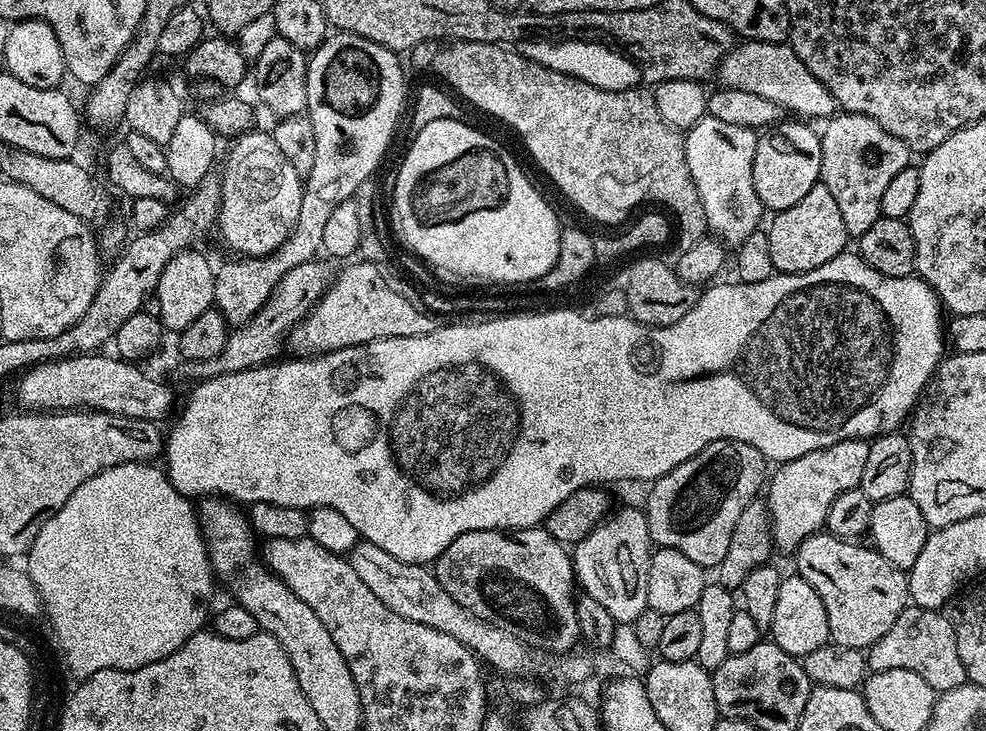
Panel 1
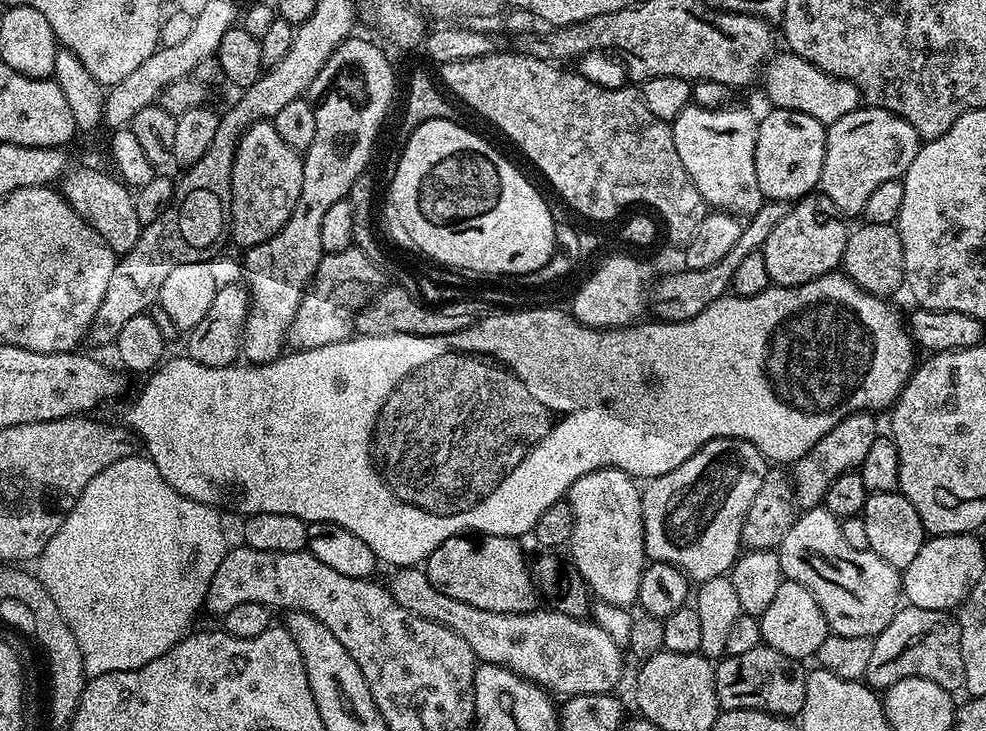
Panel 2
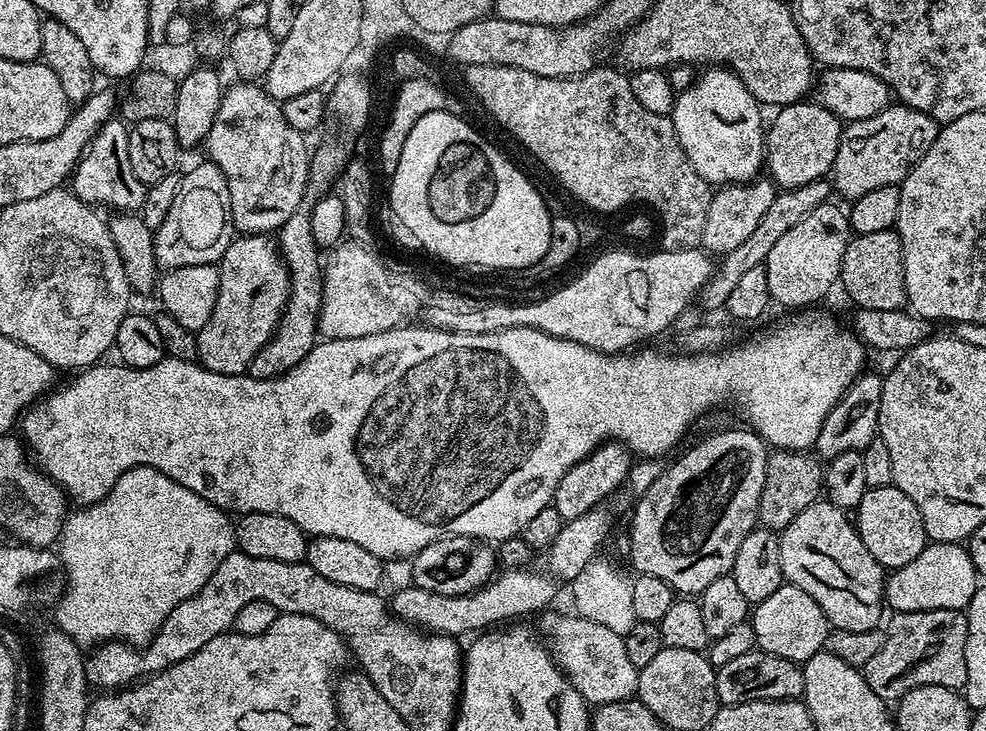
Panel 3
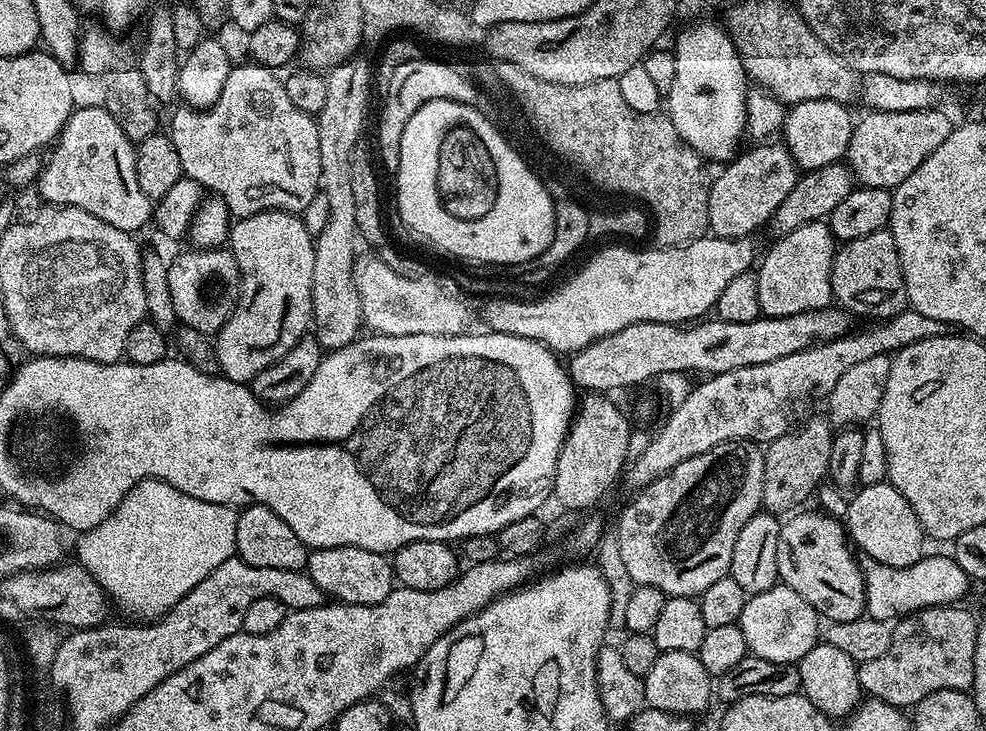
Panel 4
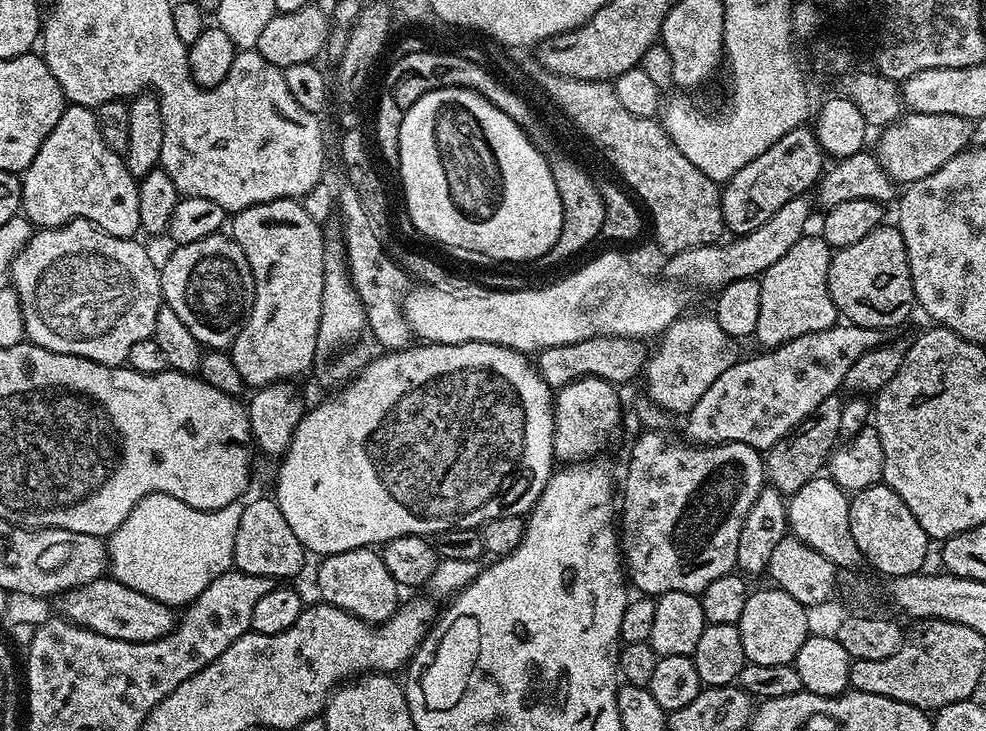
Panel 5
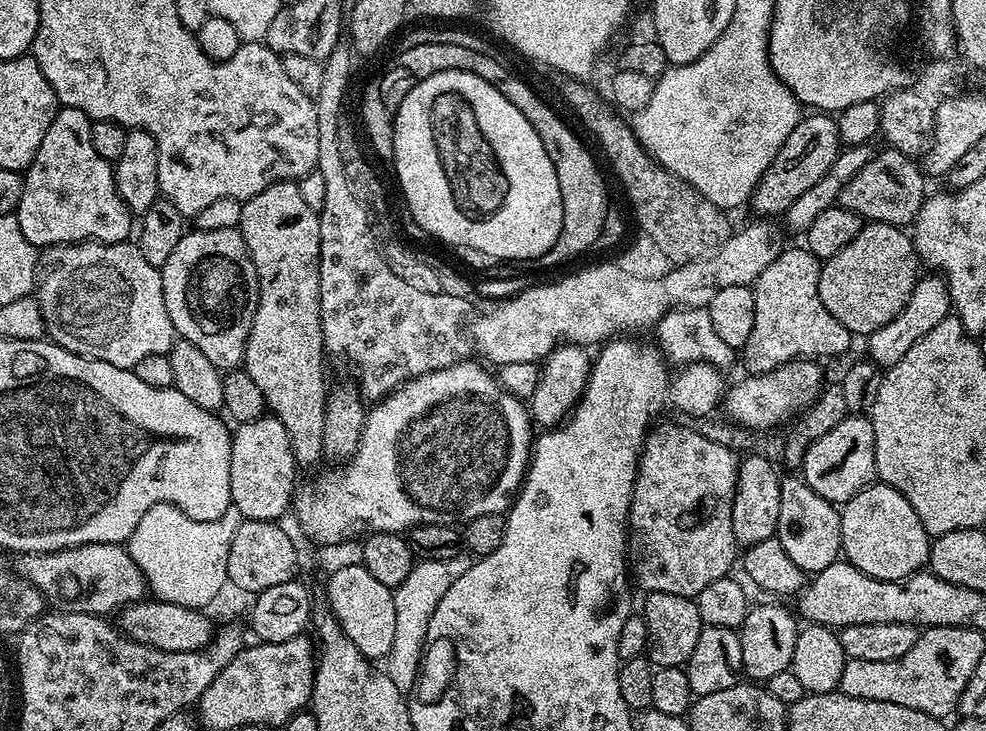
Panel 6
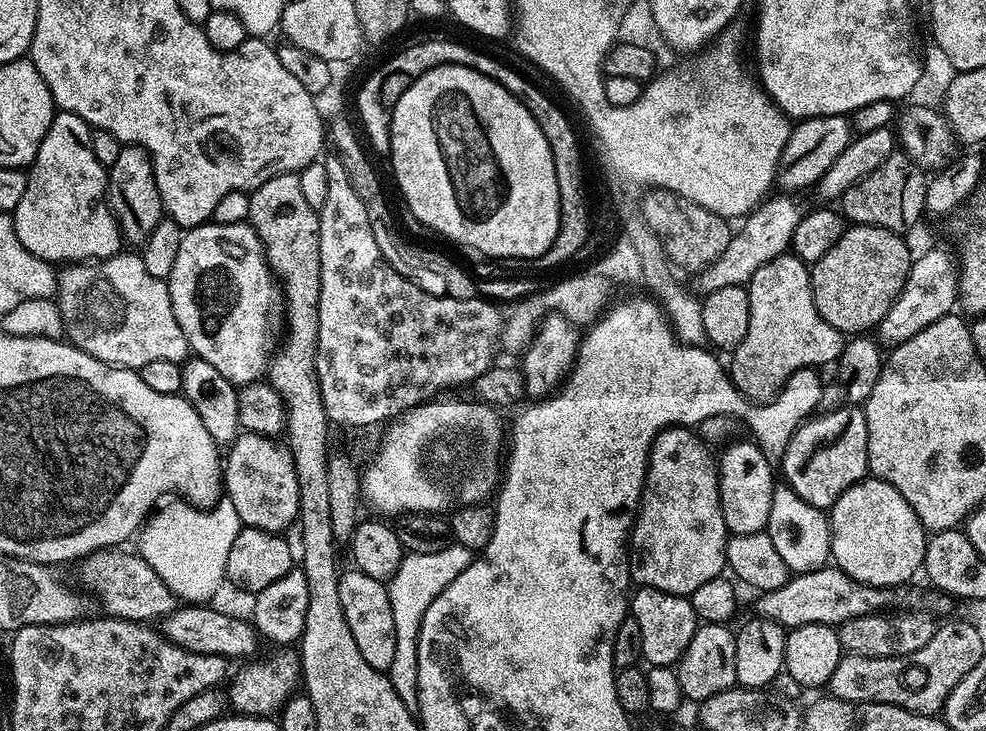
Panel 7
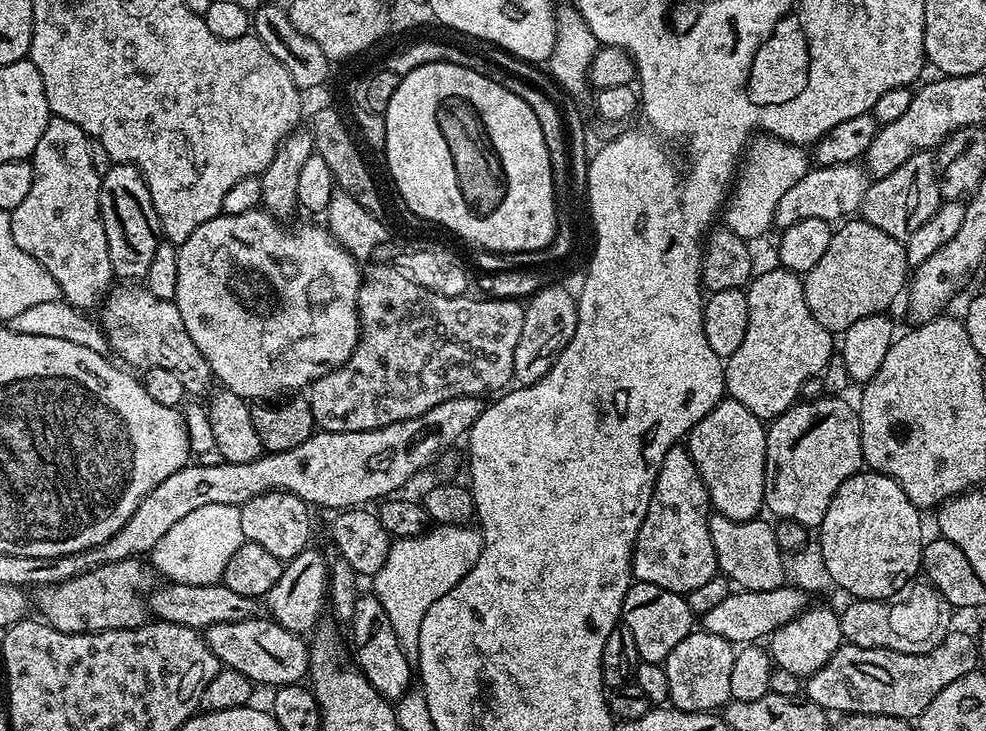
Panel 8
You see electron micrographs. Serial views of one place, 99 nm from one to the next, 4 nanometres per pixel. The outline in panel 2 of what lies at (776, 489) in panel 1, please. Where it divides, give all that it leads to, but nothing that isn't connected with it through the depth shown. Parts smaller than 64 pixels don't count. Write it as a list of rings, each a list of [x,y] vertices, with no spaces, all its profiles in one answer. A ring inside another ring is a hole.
[[[856,412],[848,416],[826,438],[822,438],[801,460],[795,461],[790,475],[794,481],[796,499],[801,509],[817,507],[823,501],[826,490],[834,478],[841,476],[843,472],[851,472],[859,469],[860,464],[866,458],[866,450],[874,446],[878,435],[875,415],[872,412]]]

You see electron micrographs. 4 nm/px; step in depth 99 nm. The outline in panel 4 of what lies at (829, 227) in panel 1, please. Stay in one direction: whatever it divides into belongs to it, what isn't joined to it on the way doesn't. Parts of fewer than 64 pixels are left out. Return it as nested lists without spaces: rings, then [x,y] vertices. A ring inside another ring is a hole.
[[[805,226],[796,228],[794,231],[781,235],[780,240],[759,261],[760,272],[755,273],[758,282],[758,302],[760,311],[764,316],[790,316],[794,310],[806,312],[813,308],[821,307],[824,299],[829,299],[832,291],[832,257],[834,244],[830,239],[830,233],[824,226]]]

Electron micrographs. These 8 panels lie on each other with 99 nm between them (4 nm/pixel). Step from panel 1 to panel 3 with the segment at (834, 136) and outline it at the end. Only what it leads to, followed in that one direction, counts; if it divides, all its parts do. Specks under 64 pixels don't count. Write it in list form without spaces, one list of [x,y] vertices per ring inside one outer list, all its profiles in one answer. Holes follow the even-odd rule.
[[[896,102],[874,118],[851,121],[841,131],[838,154],[832,163],[830,183],[848,202],[878,190],[878,186],[901,185],[908,171],[921,160],[936,140],[938,125],[926,114]]]

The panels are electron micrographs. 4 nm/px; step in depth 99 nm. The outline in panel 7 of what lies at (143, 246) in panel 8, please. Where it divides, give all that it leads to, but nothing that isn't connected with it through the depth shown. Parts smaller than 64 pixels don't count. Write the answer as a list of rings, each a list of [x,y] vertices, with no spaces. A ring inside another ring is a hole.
[[[135,146],[121,147],[118,159],[114,161],[114,166],[106,169],[106,175],[106,203],[120,228],[121,237],[137,246],[147,244],[150,234],[165,215],[164,203],[158,194],[158,182],[154,178],[154,166],[147,150]]]

